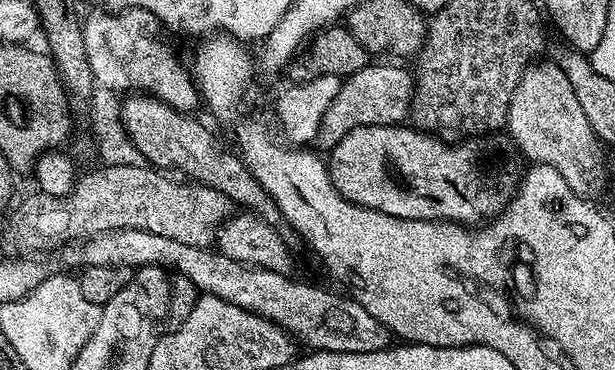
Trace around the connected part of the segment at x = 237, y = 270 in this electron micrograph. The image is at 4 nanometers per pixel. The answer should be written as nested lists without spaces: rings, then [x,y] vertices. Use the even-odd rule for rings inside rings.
[[[112,230],[73,245],[72,262],[76,268],[85,266],[162,266],[181,278],[188,278],[197,291],[213,294],[243,310],[254,312],[281,326],[297,343],[308,345],[309,351],[329,350],[343,354],[365,354],[386,350],[393,345],[394,335],[383,326],[355,297],[339,298],[328,290],[295,282],[288,274],[247,266],[230,260],[219,249],[204,249],[180,244],[166,236],[146,230]]]

